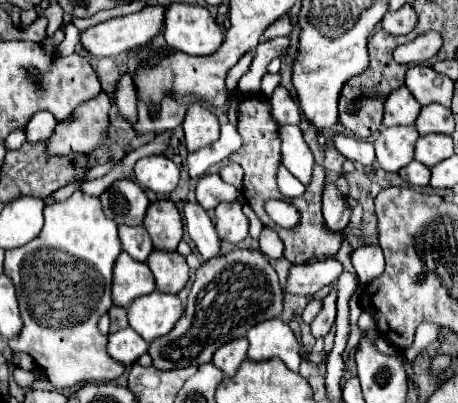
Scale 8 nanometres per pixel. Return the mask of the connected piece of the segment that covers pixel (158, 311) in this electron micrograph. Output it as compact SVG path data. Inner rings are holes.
M154 290L128 306L128 322L146 342L166 336L182 316L182 300L176 294Z

